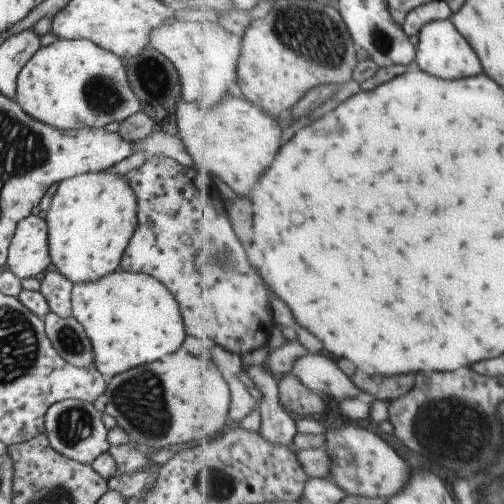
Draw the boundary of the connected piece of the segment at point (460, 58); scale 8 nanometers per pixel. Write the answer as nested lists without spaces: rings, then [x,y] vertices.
[[[452,18],[436,20],[426,24],[419,34],[417,66],[426,72],[446,80],[460,80],[460,78],[470,78],[470,76],[480,76],[484,74],[484,66],[480,56],[463,31],[460,30]]]

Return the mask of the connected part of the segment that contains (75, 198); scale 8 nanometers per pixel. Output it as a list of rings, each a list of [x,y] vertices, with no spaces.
[[[111,168],[76,175],[58,182],[58,188],[52,197],[46,216],[48,252],[52,258],[52,267],[74,285],[98,280],[119,269],[122,254],[138,226],[137,216],[138,200],[132,186],[128,184],[124,174],[116,174]]]

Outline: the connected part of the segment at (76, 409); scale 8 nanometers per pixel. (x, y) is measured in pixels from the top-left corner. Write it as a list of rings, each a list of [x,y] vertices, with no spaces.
[[[66,399],[54,403],[45,414],[45,433],[50,446],[70,460],[92,464],[111,443],[107,438],[107,429],[102,421],[102,414],[92,403],[80,399]]]

